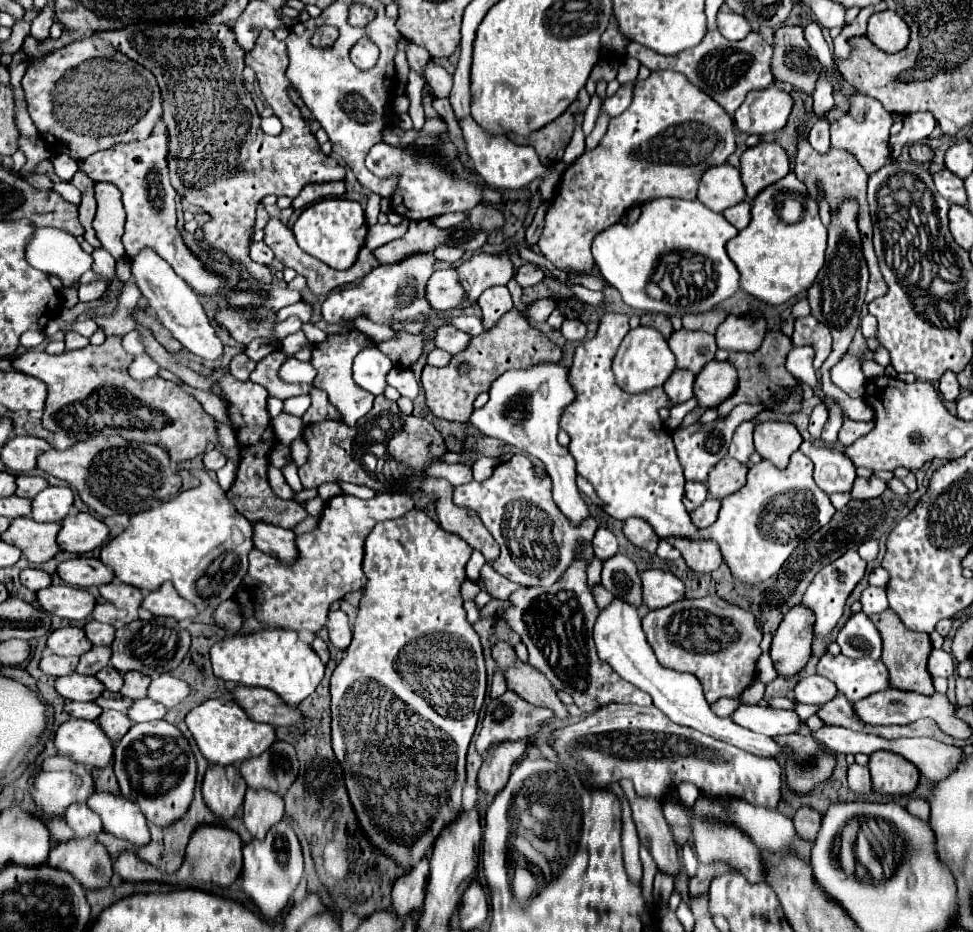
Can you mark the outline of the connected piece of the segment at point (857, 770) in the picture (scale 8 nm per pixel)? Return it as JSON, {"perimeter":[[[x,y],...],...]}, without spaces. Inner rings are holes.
{"perimeter":[[[860,764],[848,766],[848,786],[856,794],[868,794],[872,790],[868,768],[860,766]]]}

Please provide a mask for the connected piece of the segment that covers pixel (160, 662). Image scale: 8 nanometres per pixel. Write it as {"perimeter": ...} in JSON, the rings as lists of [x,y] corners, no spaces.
{"perimeter":[[[154,616],[150,620],[134,620],[130,624],[116,628],[116,638],[112,642],[112,660],[110,664],[120,670],[138,670],[146,676],[158,676],[180,666],[190,650],[190,632],[178,626],[174,618]]]}

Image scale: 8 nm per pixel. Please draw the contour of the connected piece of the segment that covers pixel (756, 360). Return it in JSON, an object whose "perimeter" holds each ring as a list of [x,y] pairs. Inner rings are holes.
{"perimeter":[[[768,332],[764,336],[762,346],[756,352],[730,352],[728,362],[738,370],[738,386],[736,392],[722,402],[716,412],[718,416],[726,416],[730,408],[736,404],[764,404],[766,410],[778,412],[778,414],[796,414],[802,410],[802,388],[800,382],[788,374],[786,370],[786,354],[790,352],[792,342],[782,332]]]}

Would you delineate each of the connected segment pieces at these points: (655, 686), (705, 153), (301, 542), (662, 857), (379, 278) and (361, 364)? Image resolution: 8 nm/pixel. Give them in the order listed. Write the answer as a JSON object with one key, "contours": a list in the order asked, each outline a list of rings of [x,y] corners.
{"contours":[[[[614,598],[598,616],[596,626],[594,626],[594,642],[596,642],[596,650],[600,660],[604,660],[606,664],[610,664],[624,680],[632,682],[634,686],[638,686],[640,690],[648,692],[652,696],[654,706],[658,706],[672,722],[694,728],[702,734],[714,736],[722,742],[728,742],[732,746],[738,746],[754,756],[760,758],[778,758],[784,754],[784,748],[770,736],[764,734],[756,734],[750,732],[742,726],[738,726],[732,718],[720,718],[716,716],[702,692],[702,684],[698,682],[698,678],[694,678],[692,674],[682,674],[682,672],[674,672],[670,668],[664,668],[658,664],[654,650],[650,648],[650,644],[646,642],[646,634],[642,630],[642,618],[640,618],[640,610],[630,604],[624,602],[620,598]]],[[[652,72],[646,80],[636,80],[632,104],[620,116],[610,118],[608,132],[600,144],[594,150],[584,152],[562,174],[560,188],[552,198],[544,230],[538,240],[542,254],[560,270],[572,268],[586,274],[594,266],[590,254],[590,242],[594,240],[594,234],[618,224],[622,216],[636,204],[644,204],[662,196],[694,200],[702,174],[710,166],[724,164],[734,148],[734,126],[728,112],[710,100],[710,96],[694,86],[682,72]]],[[[350,494],[334,496],[326,502],[318,528],[296,538],[300,556],[294,566],[286,566],[260,550],[250,552],[250,570],[236,594],[244,616],[254,614],[264,628],[284,626],[296,632],[310,630],[316,634],[324,628],[332,602],[342,600],[348,592],[364,588],[366,576],[362,572],[362,556],[364,540],[370,530],[382,520],[402,518],[412,508],[414,500],[410,494],[376,494],[370,500]]],[[[620,780],[620,786],[632,808],[632,820],[636,824],[640,842],[650,850],[652,858],[658,864],[658,870],[668,874],[678,874],[682,864],[678,858],[678,848],[672,838],[670,826],[666,824],[662,802],[658,798],[638,796],[630,780]]],[[[416,252],[394,264],[380,264],[370,274],[362,278],[358,286],[332,290],[322,304],[322,316],[328,324],[346,326],[352,320],[366,316],[376,324],[390,326],[392,322],[410,322],[418,318],[432,318],[434,314],[430,302],[426,300],[426,284],[434,270],[436,258],[432,252]]],[[[374,344],[364,346],[354,358],[354,380],[372,394],[382,394],[386,388],[386,374],[392,368],[390,358]]]]}

